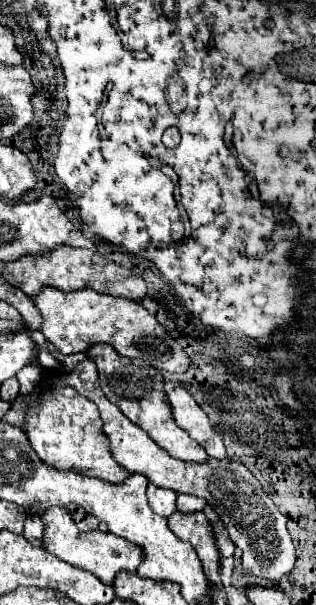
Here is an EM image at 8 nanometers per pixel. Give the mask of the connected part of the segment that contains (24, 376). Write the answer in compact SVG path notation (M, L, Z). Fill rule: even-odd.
M31 362L31 364L25 366L23 370L19 370L17 380L21 382L21 390L19 390L17 398L25 398L27 394L31 394L31 392L35 390L35 386L37 386L39 380L41 380L41 364Z

